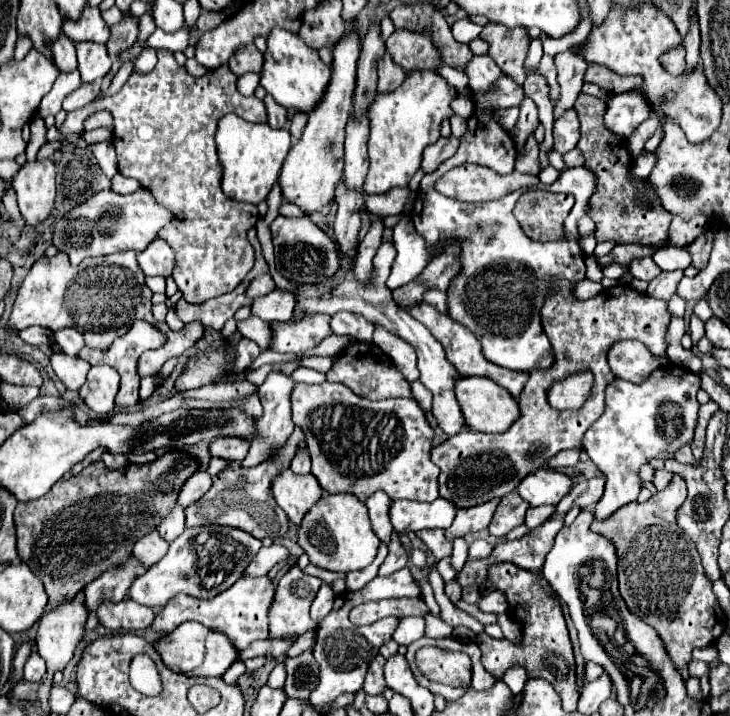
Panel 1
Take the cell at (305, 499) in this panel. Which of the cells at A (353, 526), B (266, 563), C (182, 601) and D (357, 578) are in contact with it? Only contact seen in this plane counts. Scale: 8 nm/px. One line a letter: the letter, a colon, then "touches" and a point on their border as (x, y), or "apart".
A: touches (310, 508)
B: apart
C: apart
D: apart

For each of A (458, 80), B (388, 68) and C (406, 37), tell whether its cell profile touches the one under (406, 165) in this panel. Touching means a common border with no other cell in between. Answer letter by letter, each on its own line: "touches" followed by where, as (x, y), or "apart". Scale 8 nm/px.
A: touches (447, 81)
B: touches (395, 87)
C: touches (422, 69)

